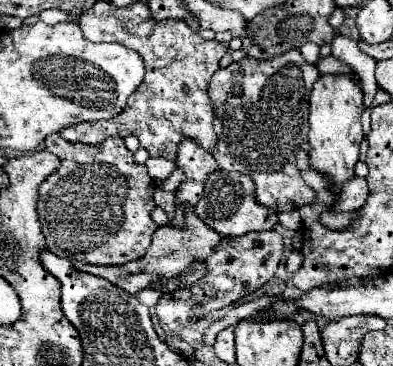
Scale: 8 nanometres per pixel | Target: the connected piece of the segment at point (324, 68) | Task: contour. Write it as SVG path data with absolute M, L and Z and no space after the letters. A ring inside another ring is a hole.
M332 55L327 57L320 57L316 62L316 67L318 68L320 75L324 74L348 74L352 72L356 76L356 80L360 81L358 75L350 66L344 64L344 62L334 58Z

